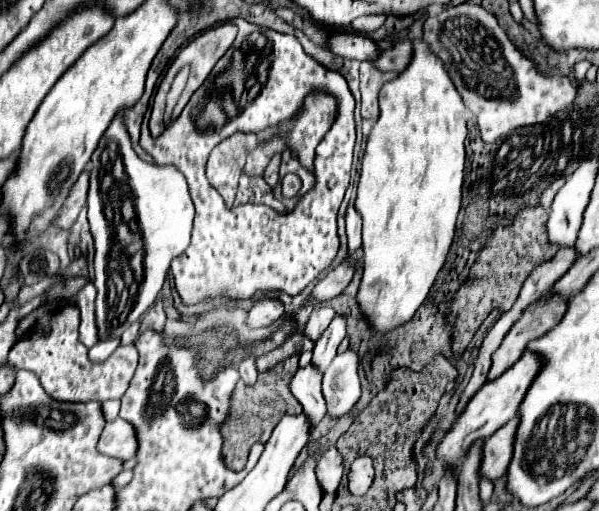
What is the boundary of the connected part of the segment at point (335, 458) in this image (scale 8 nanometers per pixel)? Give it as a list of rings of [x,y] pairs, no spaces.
[[[331,447],[325,453],[325,457],[321,457],[321,461],[315,467],[315,475],[317,475],[317,481],[325,493],[337,491],[339,481],[343,477],[343,459],[335,447]]]

